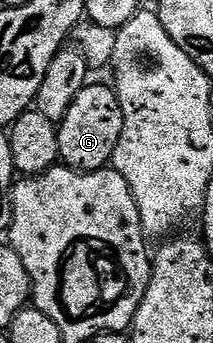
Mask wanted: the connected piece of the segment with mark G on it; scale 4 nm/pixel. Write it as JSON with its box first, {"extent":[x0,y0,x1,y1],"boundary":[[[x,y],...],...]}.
{"extent":[57,83,124,173],"boundary":[[[87,83],[80,91],[80,95],[72,99],[72,107],[68,107],[68,115],[64,115],[64,119],[57,122],[57,127],[60,143],[58,156],[61,164],[67,169],[75,169],[78,173],[105,169],[111,164],[113,152],[116,151],[116,145],[124,128],[120,99],[109,84],[106,86]]]}

